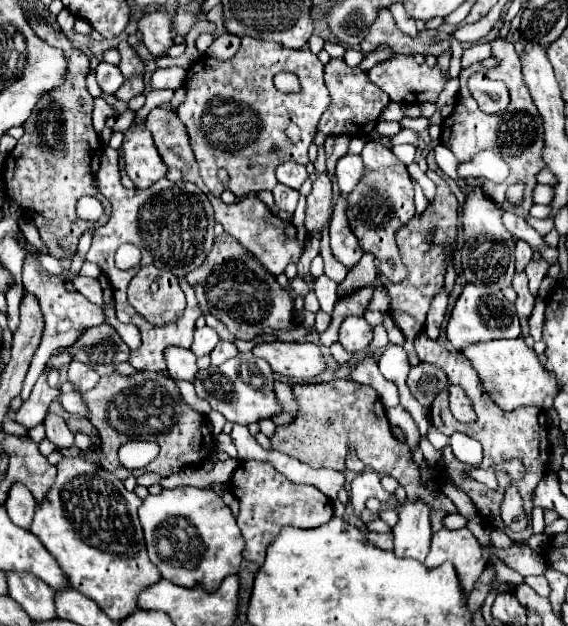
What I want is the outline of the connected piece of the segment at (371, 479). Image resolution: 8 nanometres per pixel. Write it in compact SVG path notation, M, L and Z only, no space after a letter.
M363 470L361 474L355 476L351 484L351 504L357 516L361 516L361 510L365 508L365 502L369 496L377 496L381 502L387 502L391 496L381 488L379 484L381 474L373 470Z

